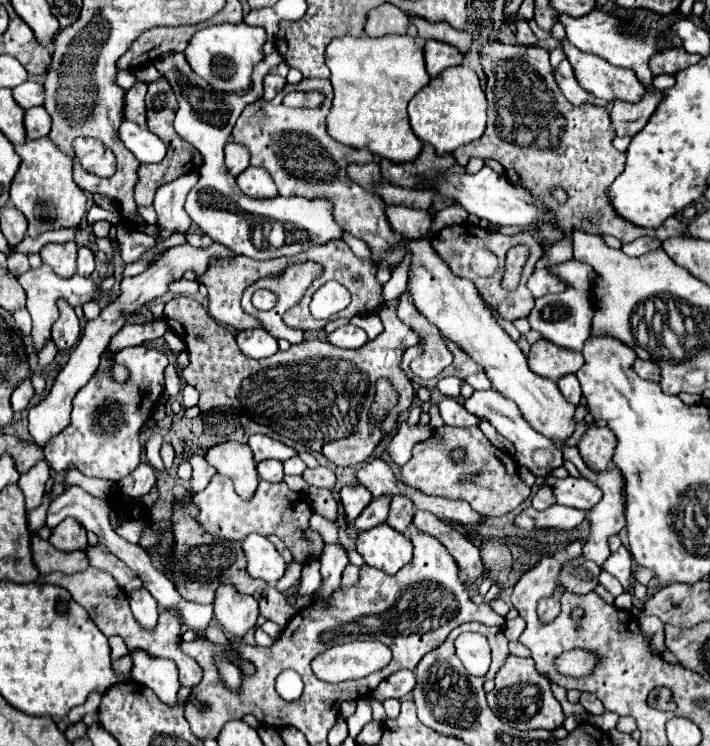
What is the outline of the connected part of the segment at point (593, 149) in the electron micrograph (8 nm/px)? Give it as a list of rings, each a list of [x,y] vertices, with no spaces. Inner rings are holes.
[[[501,42],[479,44],[481,64],[487,76],[487,130],[481,140],[465,144],[453,152],[459,166],[465,166],[471,156],[493,158],[505,168],[507,180],[527,186],[550,210],[557,212],[561,230],[567,238],[581,230],[587,234],[611,234],[623,244],[643,234],[667,240],[673,236],[687,236],[687,224],[675,216],[665,220],[663,228],[645,230],[621,220],[611,204],[606,191],[625,164],[625,154],[613,148],[615,132],[611,128],[607,108],[591,104],[573,106],[553,80],[549,52],[541,46],[507,46]],[[553,188],[567,192],[567,202],[557,202],[551,194]]]

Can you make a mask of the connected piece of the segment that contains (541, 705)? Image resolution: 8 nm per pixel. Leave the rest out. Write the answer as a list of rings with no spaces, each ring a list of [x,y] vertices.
[[[509,654],[503,668],[495,674],[495,688],[487,694],[487,704],[505,724],[521,730],[555,730],[563,726],[565,720],[561,704],[551,692],[549,680],[535,670],[533,658],[517,658]]]

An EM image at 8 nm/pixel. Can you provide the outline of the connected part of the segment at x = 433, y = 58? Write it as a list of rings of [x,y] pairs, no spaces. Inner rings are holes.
[[[427,40],[423,46],[423,52],[425,52],[425,66],[427,66],[427,72],[431,78],[435,78],[441,70],[445,70],[449,66],[461,64],[461,60],[463,60],[463,56],[459,54],[457,48],[437,42],[437,40]]]

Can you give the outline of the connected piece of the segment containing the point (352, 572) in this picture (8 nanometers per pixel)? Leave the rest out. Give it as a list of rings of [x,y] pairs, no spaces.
[[[349,564],[345,570],[343,570],[343,578],[341,578],[341,584],[339,588],[349,588],[349,584],[357,584],[357,576],[359,576],[359,568]]]

